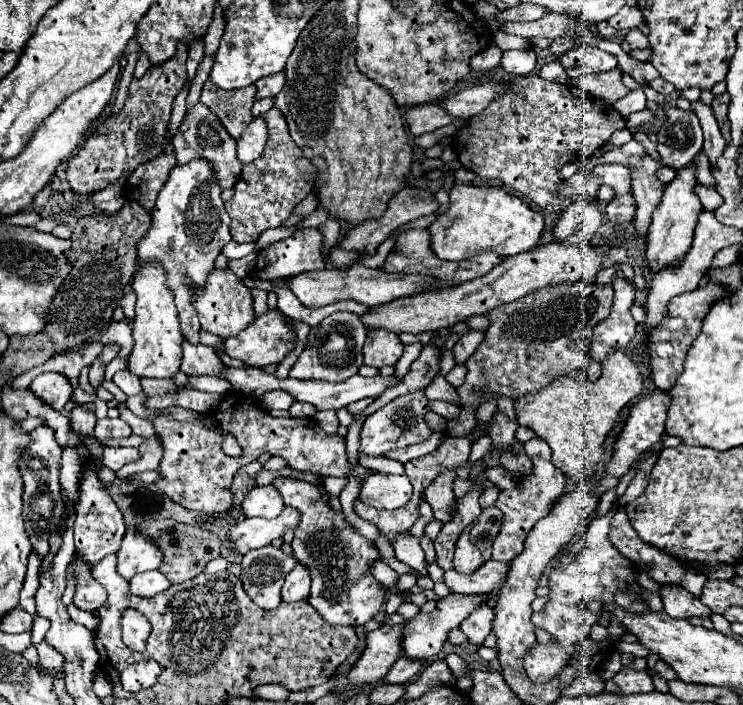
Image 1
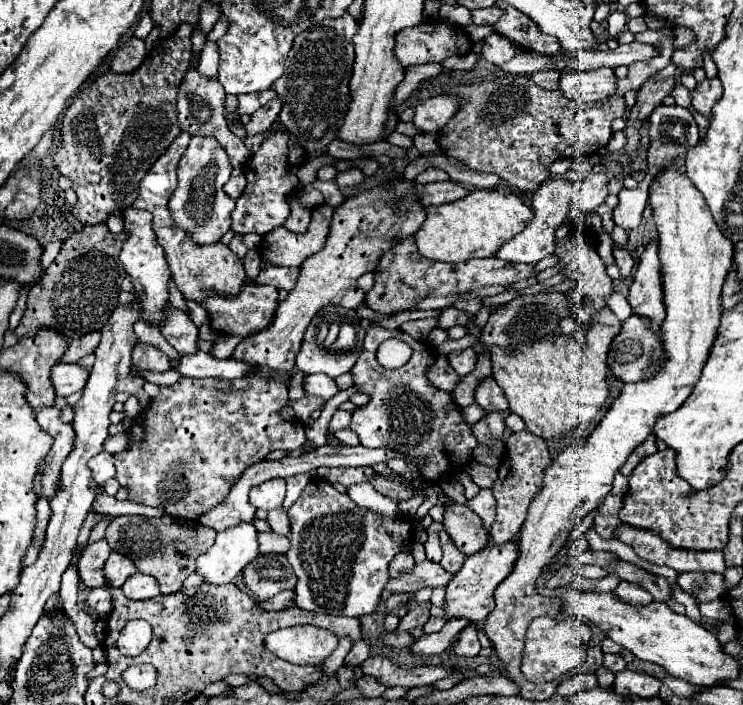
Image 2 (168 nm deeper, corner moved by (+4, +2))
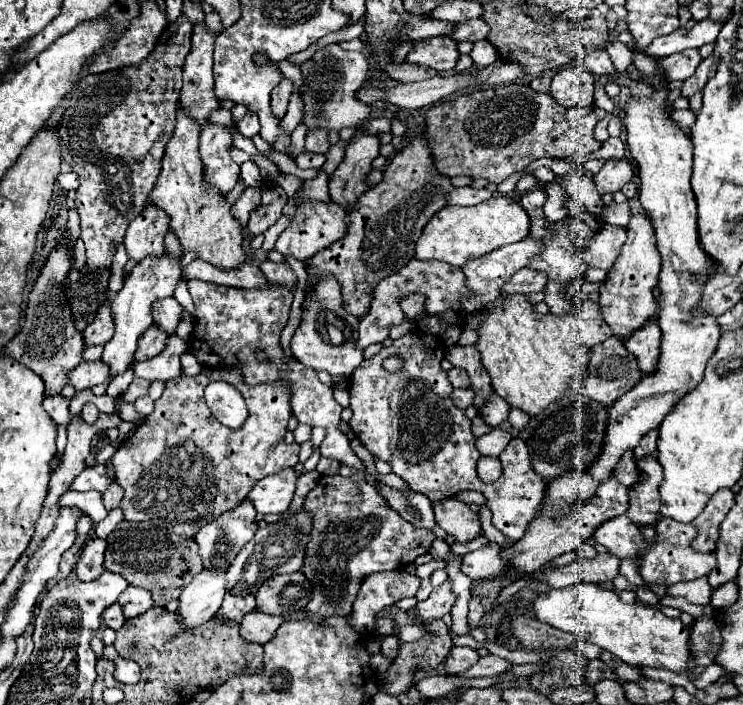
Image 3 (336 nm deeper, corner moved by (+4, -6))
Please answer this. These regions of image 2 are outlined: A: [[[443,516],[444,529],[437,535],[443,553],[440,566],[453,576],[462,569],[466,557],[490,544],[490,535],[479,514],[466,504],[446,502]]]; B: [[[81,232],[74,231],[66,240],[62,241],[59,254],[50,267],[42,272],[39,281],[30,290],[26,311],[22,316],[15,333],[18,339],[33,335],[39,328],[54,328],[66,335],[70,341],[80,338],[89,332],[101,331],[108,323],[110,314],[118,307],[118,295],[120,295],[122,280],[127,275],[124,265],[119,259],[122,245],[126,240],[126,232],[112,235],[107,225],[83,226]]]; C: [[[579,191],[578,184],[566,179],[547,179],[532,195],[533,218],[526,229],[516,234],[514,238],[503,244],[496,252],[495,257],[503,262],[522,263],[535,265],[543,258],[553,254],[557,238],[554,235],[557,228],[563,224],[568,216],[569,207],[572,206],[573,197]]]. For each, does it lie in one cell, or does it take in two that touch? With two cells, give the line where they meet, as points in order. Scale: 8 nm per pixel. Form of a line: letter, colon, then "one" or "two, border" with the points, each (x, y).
A: two, border (443, 530), (451, 541), (467, 556)
B: one
C: one

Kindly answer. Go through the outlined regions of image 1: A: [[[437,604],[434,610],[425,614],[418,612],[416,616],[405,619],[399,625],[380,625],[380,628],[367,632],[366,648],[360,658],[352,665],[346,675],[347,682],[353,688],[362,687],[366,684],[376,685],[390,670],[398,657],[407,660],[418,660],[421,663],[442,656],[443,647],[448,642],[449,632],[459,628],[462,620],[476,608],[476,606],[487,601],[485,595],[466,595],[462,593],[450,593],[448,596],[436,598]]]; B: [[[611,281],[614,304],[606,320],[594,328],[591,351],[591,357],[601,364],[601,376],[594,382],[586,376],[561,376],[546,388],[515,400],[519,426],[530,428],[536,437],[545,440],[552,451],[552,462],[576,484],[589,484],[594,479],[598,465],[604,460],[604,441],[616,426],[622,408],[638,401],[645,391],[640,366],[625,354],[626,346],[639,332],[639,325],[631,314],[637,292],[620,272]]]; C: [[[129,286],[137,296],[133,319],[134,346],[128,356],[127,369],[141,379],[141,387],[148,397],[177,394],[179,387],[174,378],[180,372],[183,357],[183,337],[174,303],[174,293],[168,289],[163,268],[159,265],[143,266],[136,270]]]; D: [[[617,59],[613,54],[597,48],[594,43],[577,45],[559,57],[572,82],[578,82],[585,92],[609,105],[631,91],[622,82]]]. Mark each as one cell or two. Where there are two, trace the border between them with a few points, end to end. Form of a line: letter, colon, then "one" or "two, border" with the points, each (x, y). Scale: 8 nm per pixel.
A: two, border (403, 624), (400, 641), (401, 656)
B: two, border (624, 351), (617, 349), (602, 365)
C: two, border (141, 379), (145, 377), (173, 379)
D: two, border (616, 68), (589, 73), (582, 76), (578, 81)

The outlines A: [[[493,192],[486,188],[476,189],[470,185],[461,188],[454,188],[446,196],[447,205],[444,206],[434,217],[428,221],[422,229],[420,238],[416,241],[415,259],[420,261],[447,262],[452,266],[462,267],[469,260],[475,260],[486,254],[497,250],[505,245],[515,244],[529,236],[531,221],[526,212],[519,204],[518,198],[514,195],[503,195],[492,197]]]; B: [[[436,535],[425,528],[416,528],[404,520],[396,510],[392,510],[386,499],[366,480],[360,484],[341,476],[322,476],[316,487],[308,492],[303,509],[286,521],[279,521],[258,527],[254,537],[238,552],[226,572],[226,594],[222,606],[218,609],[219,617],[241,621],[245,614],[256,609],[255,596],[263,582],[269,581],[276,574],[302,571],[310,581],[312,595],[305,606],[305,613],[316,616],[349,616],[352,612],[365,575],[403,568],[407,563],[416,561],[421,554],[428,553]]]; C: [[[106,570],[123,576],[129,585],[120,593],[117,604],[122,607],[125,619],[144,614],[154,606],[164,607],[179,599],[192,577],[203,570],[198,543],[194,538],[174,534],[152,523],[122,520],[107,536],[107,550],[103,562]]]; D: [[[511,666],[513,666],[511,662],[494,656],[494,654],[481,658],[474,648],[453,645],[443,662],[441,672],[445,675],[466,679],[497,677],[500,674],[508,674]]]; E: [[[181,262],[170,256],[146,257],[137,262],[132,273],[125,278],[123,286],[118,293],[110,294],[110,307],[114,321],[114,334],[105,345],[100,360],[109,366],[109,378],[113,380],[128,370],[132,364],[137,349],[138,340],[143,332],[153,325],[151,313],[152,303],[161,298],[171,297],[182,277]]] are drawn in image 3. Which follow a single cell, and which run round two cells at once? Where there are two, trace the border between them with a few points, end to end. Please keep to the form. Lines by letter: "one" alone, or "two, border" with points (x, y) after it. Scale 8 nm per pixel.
A: two, border (491, 197), (470, 206), (447, 205)
B: two, border (302, 509), (309, 515), (310, 530), (308, 540), (305, 543), (301, 570)
C: two, border (129, 585), (145, 588), (155, 605)
D: two, border (480, 658), (467, 669), (454, 675)
E: one

